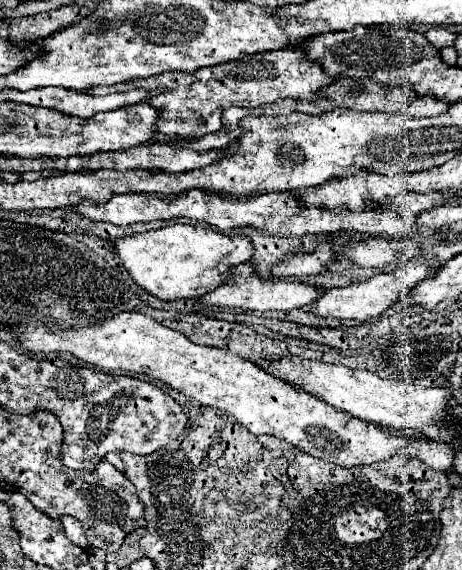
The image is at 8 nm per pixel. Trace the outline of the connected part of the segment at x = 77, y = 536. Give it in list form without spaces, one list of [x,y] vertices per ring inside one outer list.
[[[61,516],[61,524],[63,524],[63,528],[65,528],[67,538],[69,538],[73,544],[77,544],[77,546],[81,546],[81,548],[87,548],[87,546],[89,546],[89,542],[85,540],[85,534],[81,532],[81,524],[77,524],[77,520],[73,520],[71,516]]]

